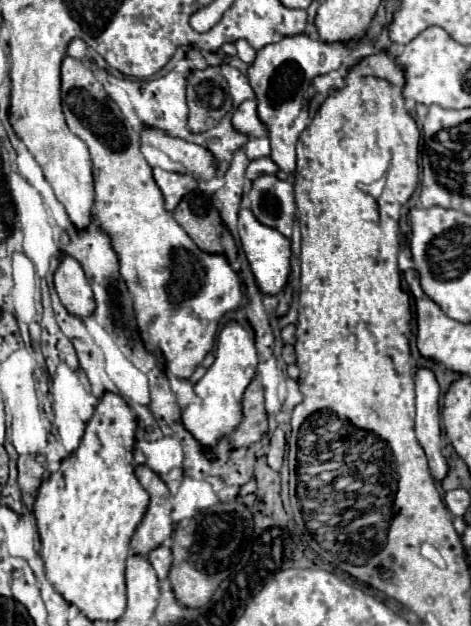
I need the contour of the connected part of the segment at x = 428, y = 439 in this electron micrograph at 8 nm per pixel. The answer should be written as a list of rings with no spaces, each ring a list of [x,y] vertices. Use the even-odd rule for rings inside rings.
[[[426,368],[418,370],[416,376],[416,438],[424,448],[430,464],[430,474],[436,482],[442,482],[448,474],[448,462],[440,452],[440,388],[434,374]]]

